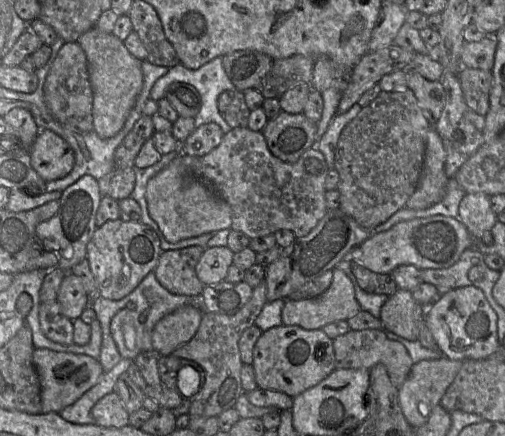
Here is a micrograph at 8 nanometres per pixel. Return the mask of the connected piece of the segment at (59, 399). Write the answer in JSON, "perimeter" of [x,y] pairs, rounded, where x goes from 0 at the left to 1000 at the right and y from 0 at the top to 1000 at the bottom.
{"perimeter":[[[69,798],[63,828],[79,876],[81,945],[117,947],[131,931],[143,929],[188,885],[208,853],[194,823],[93,798]]]}

